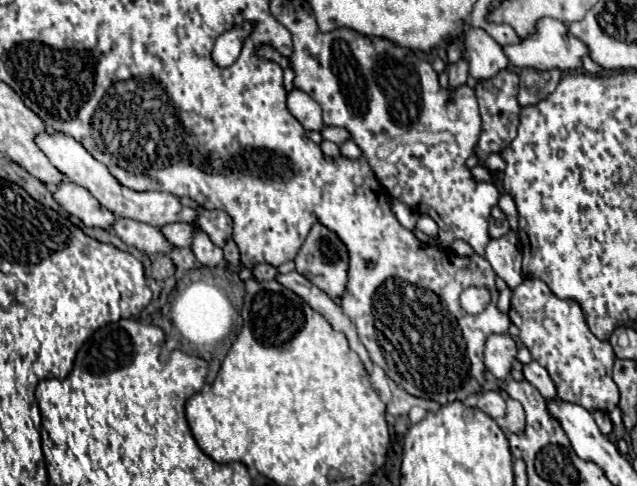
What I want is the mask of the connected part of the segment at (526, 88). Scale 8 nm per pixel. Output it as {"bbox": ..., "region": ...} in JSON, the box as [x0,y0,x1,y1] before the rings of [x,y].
{"bbox":[518,69,560,107],"region":[[[524,69],[520,73],[520,95],[518,103],[522,107],[532,107],[546,99],[558,85],[560,71],[550,71],[550,75],[542,75],[536,69]]]}

